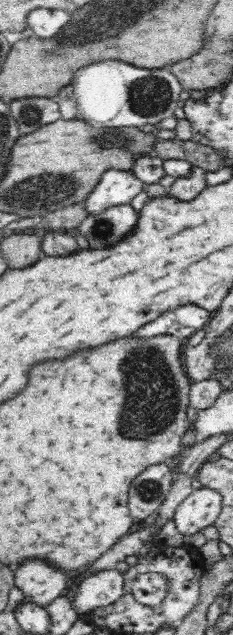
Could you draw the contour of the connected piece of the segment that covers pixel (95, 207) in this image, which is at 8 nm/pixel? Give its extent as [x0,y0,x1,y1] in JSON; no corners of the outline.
[82,169,143,215]

